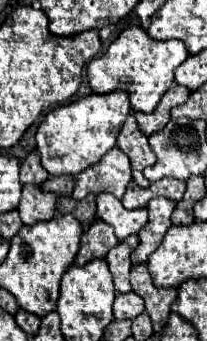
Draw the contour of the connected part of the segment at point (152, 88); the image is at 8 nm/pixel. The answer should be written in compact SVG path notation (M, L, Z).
M131 26L111 42L107 52L87 66L89 86L95 94L109 94L115 90L127 90L133 112L151 114L159 104L161 96L173 86L173 70L187 60L187 48L179 40L155 42L139 26Z

